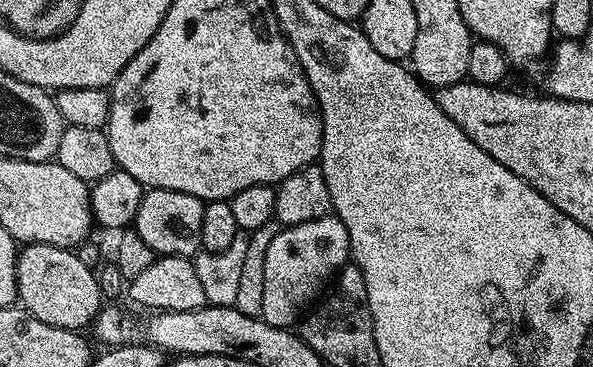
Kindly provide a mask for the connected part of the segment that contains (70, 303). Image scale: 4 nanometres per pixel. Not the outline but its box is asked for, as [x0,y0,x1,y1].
[18,244,104,330]

